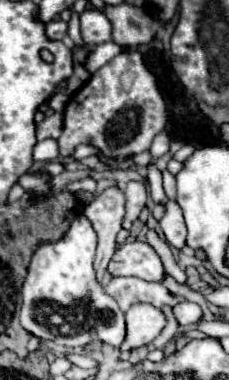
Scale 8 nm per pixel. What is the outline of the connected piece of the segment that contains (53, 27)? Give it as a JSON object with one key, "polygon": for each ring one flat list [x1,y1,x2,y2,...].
{"polygon":[[53,20,45,26,45,32,47,32,47,38,51,40,63,40,67,34,67,24,63,20]]}

